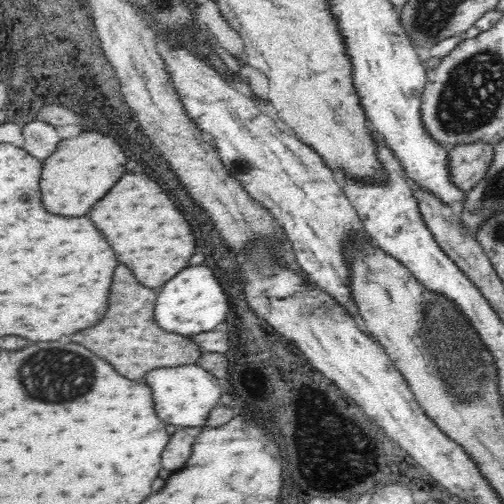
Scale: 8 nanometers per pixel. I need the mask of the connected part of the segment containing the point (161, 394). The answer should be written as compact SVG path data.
M178 366L178 368L160 368L152 370L152 374L146 374L146 382L154 392L154 406L158 416L166 424L174 424L181 427L201 427L207 423L209 414L220 403L220 386L218 378L212 373L206 372L200 366Z

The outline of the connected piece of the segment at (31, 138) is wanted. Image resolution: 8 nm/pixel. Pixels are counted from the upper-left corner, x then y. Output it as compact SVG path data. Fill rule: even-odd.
M33 121L23 128L23 148L40 160L46 160L62 140L56 127L46 122Z

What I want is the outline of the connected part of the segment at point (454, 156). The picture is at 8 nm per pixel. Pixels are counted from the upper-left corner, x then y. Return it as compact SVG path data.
M475 142L455 146L448 151L450 181L464 193L474 190L488 172L494 156L493 144Z

